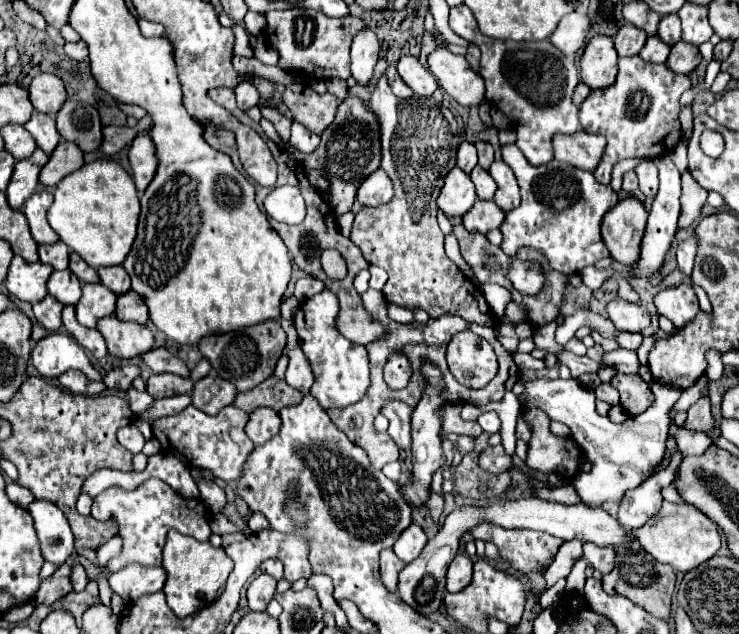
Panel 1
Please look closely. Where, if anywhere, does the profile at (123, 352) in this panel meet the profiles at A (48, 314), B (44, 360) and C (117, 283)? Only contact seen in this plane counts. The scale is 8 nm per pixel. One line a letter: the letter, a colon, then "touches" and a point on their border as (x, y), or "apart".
A: apart
B: apart
C: apart

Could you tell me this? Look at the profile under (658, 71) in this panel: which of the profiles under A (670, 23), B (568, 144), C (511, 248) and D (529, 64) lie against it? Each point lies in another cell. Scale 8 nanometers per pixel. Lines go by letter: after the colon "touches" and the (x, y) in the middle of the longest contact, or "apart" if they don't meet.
A: apart
B: touches (603, 149)
C: touches (596, 179)
D: touches (579, 119)

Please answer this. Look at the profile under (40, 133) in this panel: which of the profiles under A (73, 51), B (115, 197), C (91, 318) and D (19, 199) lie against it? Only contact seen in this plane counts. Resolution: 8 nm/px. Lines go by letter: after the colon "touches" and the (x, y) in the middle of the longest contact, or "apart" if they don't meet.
A: apart
B: apart
C: apart
D: touches (43, 151)

